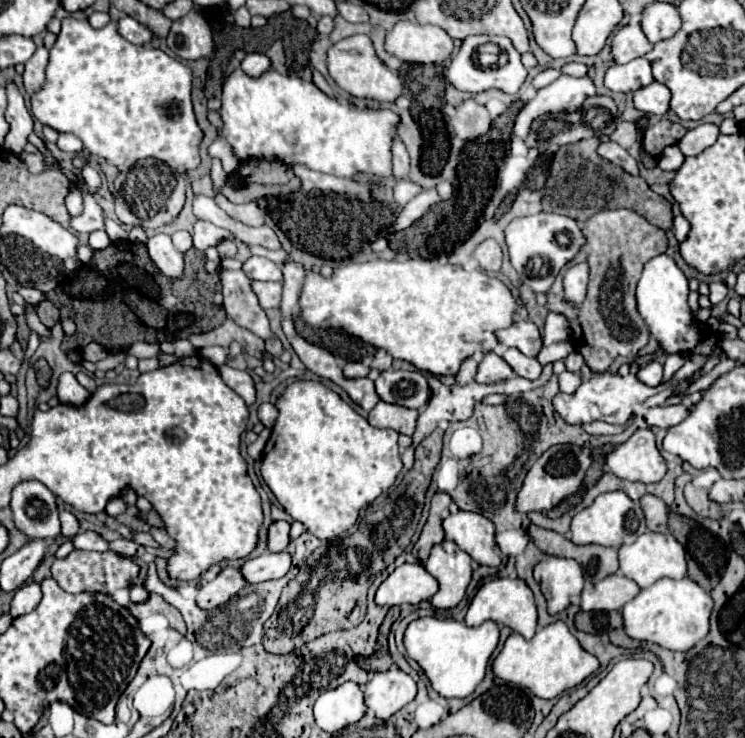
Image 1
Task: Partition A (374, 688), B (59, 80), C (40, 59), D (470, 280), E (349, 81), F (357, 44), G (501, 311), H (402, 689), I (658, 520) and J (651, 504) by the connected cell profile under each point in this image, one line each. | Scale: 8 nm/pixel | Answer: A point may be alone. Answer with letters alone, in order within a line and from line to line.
A H
B
C
D G
E F
I J

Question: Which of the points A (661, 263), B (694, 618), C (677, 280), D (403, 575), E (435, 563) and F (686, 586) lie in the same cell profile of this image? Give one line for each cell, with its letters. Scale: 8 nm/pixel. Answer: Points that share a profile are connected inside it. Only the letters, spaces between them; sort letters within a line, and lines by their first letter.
A C
B F
D
E

